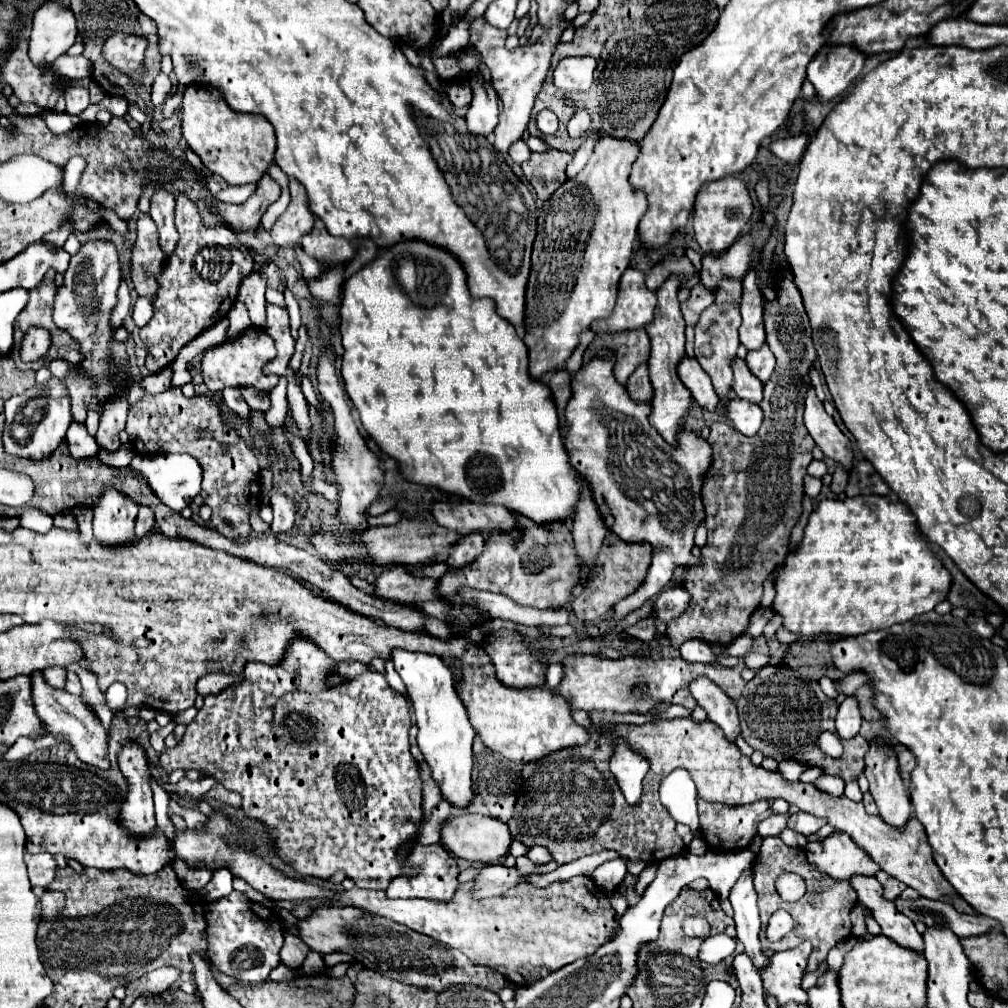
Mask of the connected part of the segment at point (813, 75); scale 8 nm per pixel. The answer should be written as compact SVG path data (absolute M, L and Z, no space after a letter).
M823 48L807 66L807 80L815 86L819 102L827 104L843 94L861 74L863 62L865 54L855 48Z

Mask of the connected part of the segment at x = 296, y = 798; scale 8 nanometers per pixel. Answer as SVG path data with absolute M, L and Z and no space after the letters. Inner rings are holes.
M297 634L287 644L283 660L279 664L271 666L271 664L263 664L263 662L247 662L245 664L245 680L243 680L243 684L229 686L229 688L221 690L219 694L207 696L205 698L205 706L199 710L199 714L195 716L195 720L187 726L183 742L179 746L175 746L175 748L165 748L159 754L159 760L161 760L161 766L169 773L177 769L203 770L207 776L213 776L219 782L223 782L223 786L227 790L239 792L243 796L243 810L245 810L245 814L249 818L259 818L267 826L275 828L279 856L285 858L285 860L289 860L291 866L295 868L295 872L299 876L329 878L337 870L345 870L345 874L349 878L353 878L359 888L385 890L389 886L389 882L395 876L401 874L401 864L395 862L395 850L403 842L407 842L409 838L417 836L417 828L419 828L419 822L423 818L423 812L421 812L421 778L419 778L419 766L417 766L415 758L411 756L411 752L409 752L409 740L407 740L409 728L411 728L411 718L409 718L407 698L403 694L399 694L399 692L395 692L387 684L387 680L385 680L383 674L379 674L373 668L369 668L369 666L365 666L361 662L355 662L355 660L333 662L323 650L317 648L317 644L313 644L305 636ZM327 676L341 676L343 682L337 684L337 686L327 686L325 684ZM283 696L303 696L303 700L311 700L311 704L315 706L315 708L311 708L311 714L301 716L301 704L299 704L297 728L293 728L293 724L289 724L289 718L281 718L281 712L275 710L275 704L279 704L279 700L283 700Z

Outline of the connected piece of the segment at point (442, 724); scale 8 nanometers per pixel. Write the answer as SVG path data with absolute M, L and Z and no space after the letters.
M395 648L391 652L395 670L407 686L407 694L415 708L417 718L417 744L425 756L425 762L431 766L433 778L439 782L443 796L457 808L463 808L471 802L471 766L473 766L473 736L475 730L467 718L467 710L457 696L455 680L449 666L443 658L435 654L407 652Z

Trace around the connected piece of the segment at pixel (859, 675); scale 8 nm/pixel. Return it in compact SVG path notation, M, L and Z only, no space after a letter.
M849 672L841 678L841 690L849 696L849 694L855 694L855 690L863 684L867 684L867 674L865 672Z

